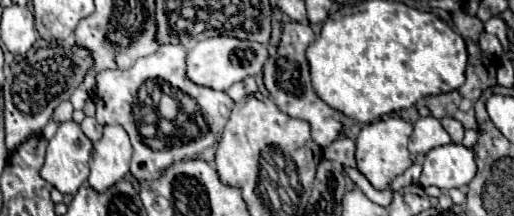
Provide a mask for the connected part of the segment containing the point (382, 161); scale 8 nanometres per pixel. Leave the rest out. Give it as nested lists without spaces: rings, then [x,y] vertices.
[[[383,116],[381,120],[361,128],[361,132],[355,140],[357,142],[357,152],[355,152],[357,170],[371,182],[371,186],[375,190],[387,190],[391,180],[399,174],[403,174],[413,164],[413,156],[407,148],[411,130],[413,130],[413,126],[399,116]]]

